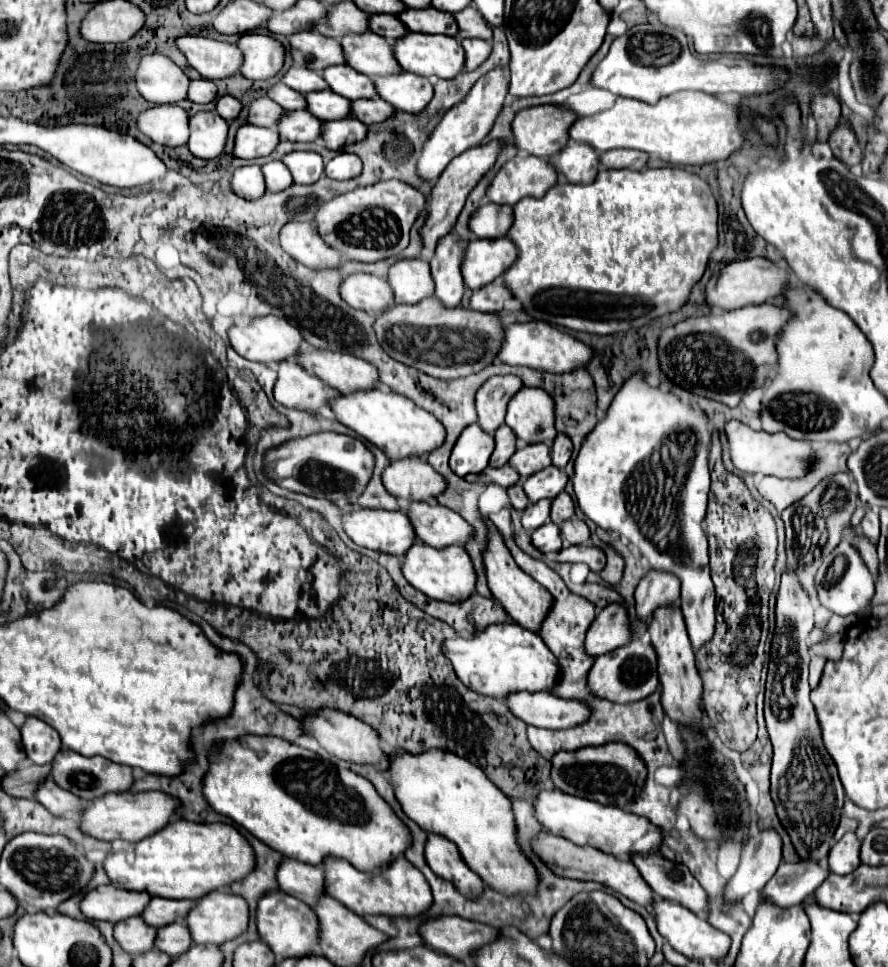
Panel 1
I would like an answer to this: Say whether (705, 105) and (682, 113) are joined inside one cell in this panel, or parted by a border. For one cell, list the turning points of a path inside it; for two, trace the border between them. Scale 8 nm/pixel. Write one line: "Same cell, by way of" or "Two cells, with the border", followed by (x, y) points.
Same cell, by way of (694, 108)

